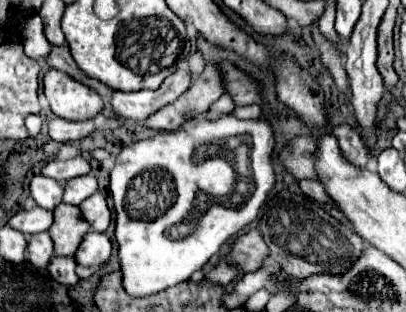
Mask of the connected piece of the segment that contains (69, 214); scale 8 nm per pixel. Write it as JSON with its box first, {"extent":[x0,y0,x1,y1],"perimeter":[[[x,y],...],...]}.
{"extent":[49,204,89,256],"perimeter":[[[59,204],[55,210],[55,222],[49,228],[49,234],[55,242],[55,254],[57,256],[73,256],[83,240],[83,236],[89,232],[87,220],[83,220],[79,206],[73,204]]]}

